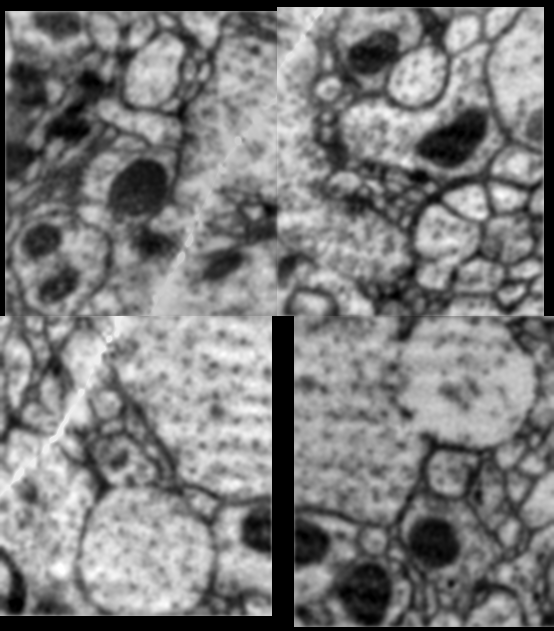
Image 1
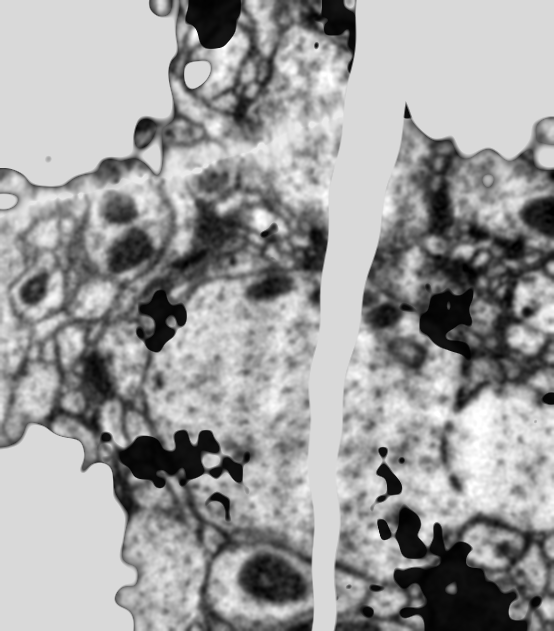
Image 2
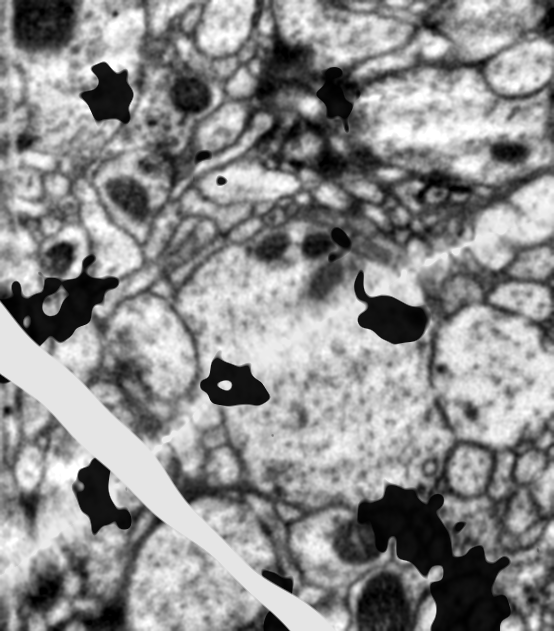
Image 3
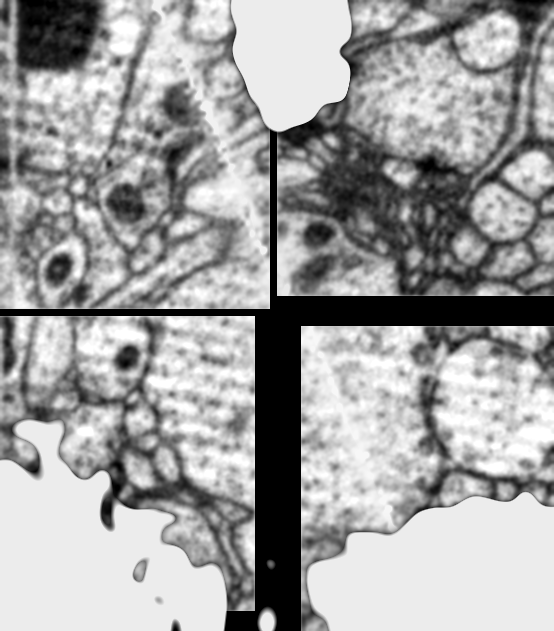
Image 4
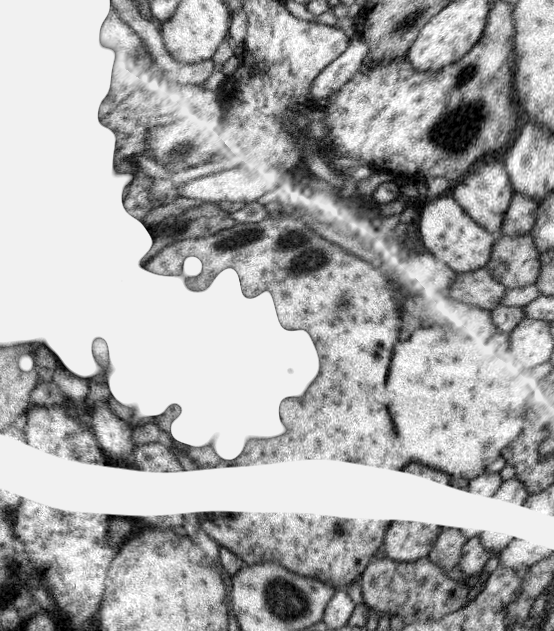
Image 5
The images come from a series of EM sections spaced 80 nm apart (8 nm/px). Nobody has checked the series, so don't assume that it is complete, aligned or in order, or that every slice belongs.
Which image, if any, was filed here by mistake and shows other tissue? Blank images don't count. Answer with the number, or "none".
none

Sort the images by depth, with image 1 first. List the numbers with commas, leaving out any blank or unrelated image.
1, 2, 5, 3, 4

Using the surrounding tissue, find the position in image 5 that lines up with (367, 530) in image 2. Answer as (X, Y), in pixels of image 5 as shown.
(318, 540)

